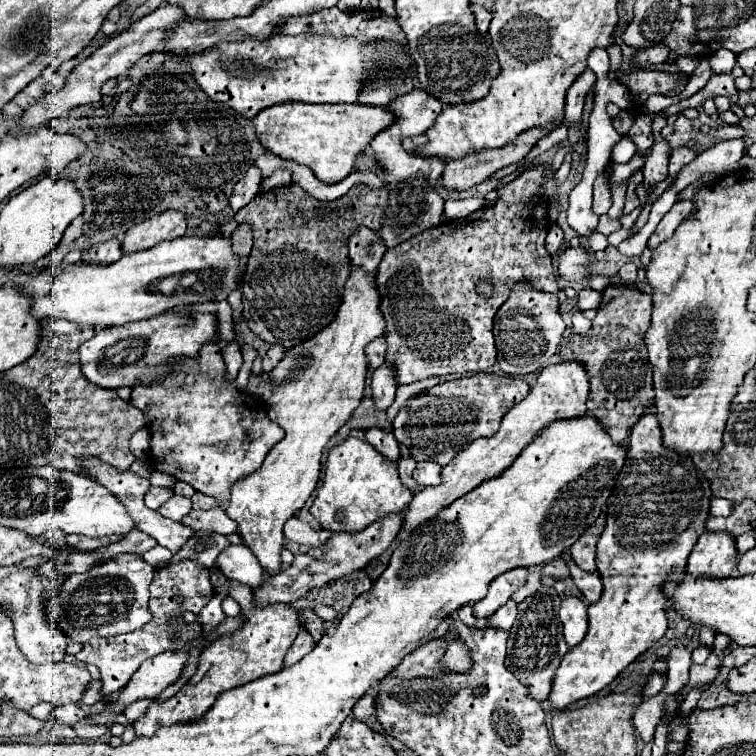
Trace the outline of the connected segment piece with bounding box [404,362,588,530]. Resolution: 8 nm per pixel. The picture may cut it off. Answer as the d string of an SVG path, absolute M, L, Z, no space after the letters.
M560 362L544 368L538 374L538 380L528 392L528 396L504 416L498 434L494 434L492 438L478 438L476 442L472 442L468 450L456 454L456 458L452 458L452 462L442 468L440 474L442 482L438 486L414 494L408 512L404 512L404 528L416 530L422 522L438 514L444 506L452 504L456 498L472 492L482 482L500 476L508 466L512 466L518 454L540 434L540 430L544 430L556 420L584 416L586 398L588 398L588 378L586 378L586 368L580 362Z

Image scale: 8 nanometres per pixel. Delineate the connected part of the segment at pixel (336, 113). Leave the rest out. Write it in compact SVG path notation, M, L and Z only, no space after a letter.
M278 104L262 110L252 122L266 150L308 166L324 184L336 184L356 170L356 158L368 142L394 122L388 108L360 104Z

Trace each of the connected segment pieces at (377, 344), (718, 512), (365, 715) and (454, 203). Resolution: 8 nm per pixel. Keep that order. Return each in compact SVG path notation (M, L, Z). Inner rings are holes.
M380 336L380 338L376 338L372 344L368 344L364 352L366 352L369 367L374 369L380 367L386 356L386 342L384 342L384 336Z
M712 498L712 508L710 508L712 516L726 516L730 514L730 510L734 510L734 502L724 498Z
M366 694L364 698L360 698L360 700L356 702L352 714L354 714L356 718L360 718L362 722L368 720L368 718L374 714L374 698L372 698L370 694Z
M480 196L466 198L466 200L446 200L444 216L446 216L448 220L454 220L454 218L466 218L466 216L470 216L472 212L480 210L484 204L486 204L486 200L480 198Z

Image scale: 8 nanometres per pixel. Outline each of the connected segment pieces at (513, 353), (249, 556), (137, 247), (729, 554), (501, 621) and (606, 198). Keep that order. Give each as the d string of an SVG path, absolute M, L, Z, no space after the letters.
M528 282L516 284L510 298L500 306L494 318L498 366L506 374L530 374L544 368L540 364L546 364L558 352L564 328L556 294L538 292Z
M230 544L220 552L216 564L228 580L236 580L250 588L258 588L264 580L264 572L260 570L256 556L244 544Z
M168 210L132 226L124 236L122 250L124 254L148 250L164 240L182 238L184 232L186 232L186 216L176 210Z
M704 532L686 564L686 572L700 578L728 578L738 564L734 538L726 532Z
M508 600L502 608L498 608L490 618L490 626L496 626L496 628L502 628L502 630L510 630L512 624L516 620L516 602L514 600Z
M600 174L594 182L594 214L606 214L608 208L610 208L612 200L610 200L610 190L608 190L608 176L606 174Z

